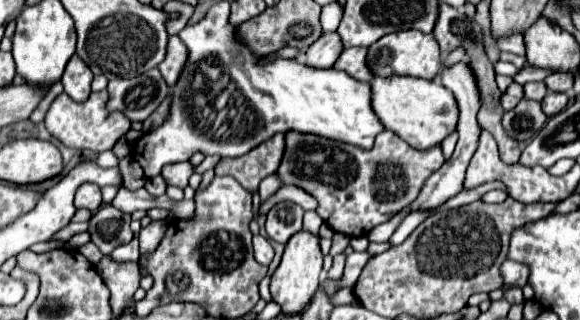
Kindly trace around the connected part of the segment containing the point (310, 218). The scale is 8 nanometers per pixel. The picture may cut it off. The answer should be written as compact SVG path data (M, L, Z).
M308 210L308 212L304 214L304 230L312 232L312 234L318 234L318 228L320 228L320 226L322 226L322 218L320 218L316 212Z

